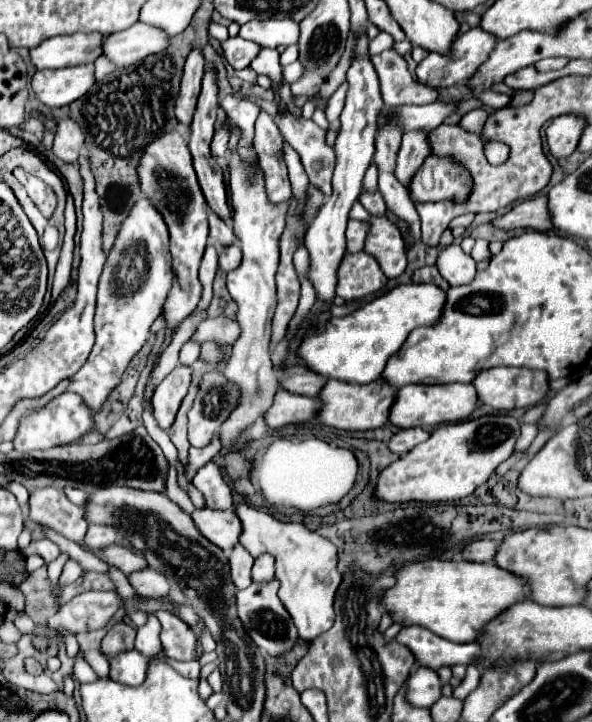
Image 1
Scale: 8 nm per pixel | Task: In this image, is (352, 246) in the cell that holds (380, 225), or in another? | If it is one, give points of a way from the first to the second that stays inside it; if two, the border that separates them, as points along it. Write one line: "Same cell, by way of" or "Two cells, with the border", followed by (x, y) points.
Two cells, with the border (350, 219), (361, 221), (368, 224), (368, 232), (364, 241), (363, 251)

